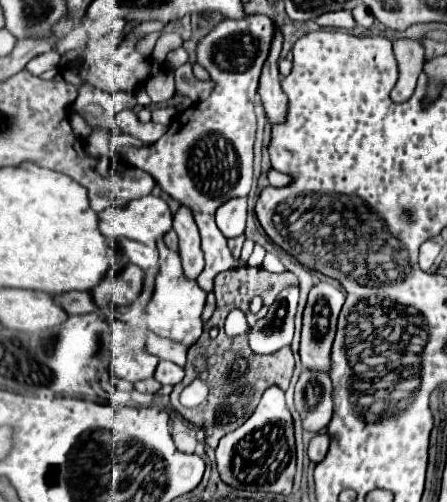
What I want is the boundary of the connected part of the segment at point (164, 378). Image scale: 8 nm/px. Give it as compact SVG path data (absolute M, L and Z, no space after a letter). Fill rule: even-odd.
M161 360L159 366L157 366L157 370L155 370L155 378L157 378L161 384L171 384L171 386L175 386L175 384L179 384L179 382L183 380L183 368L177 366L177 364L173 364L173 362Z

